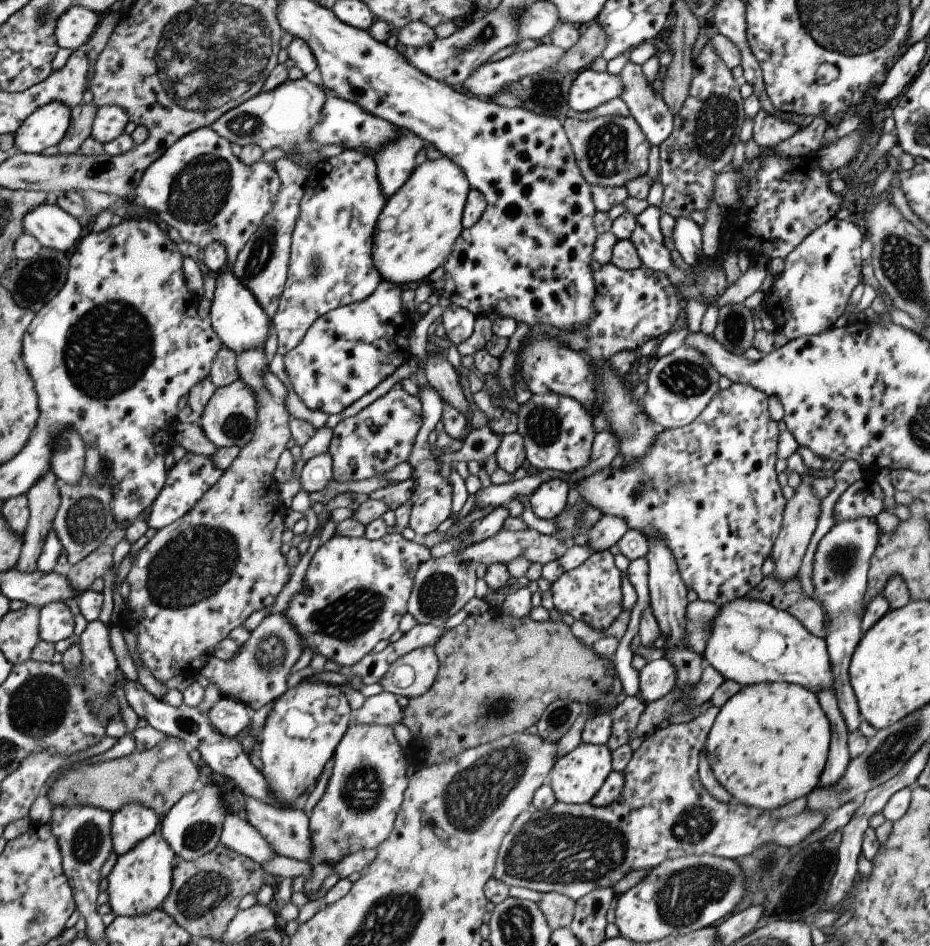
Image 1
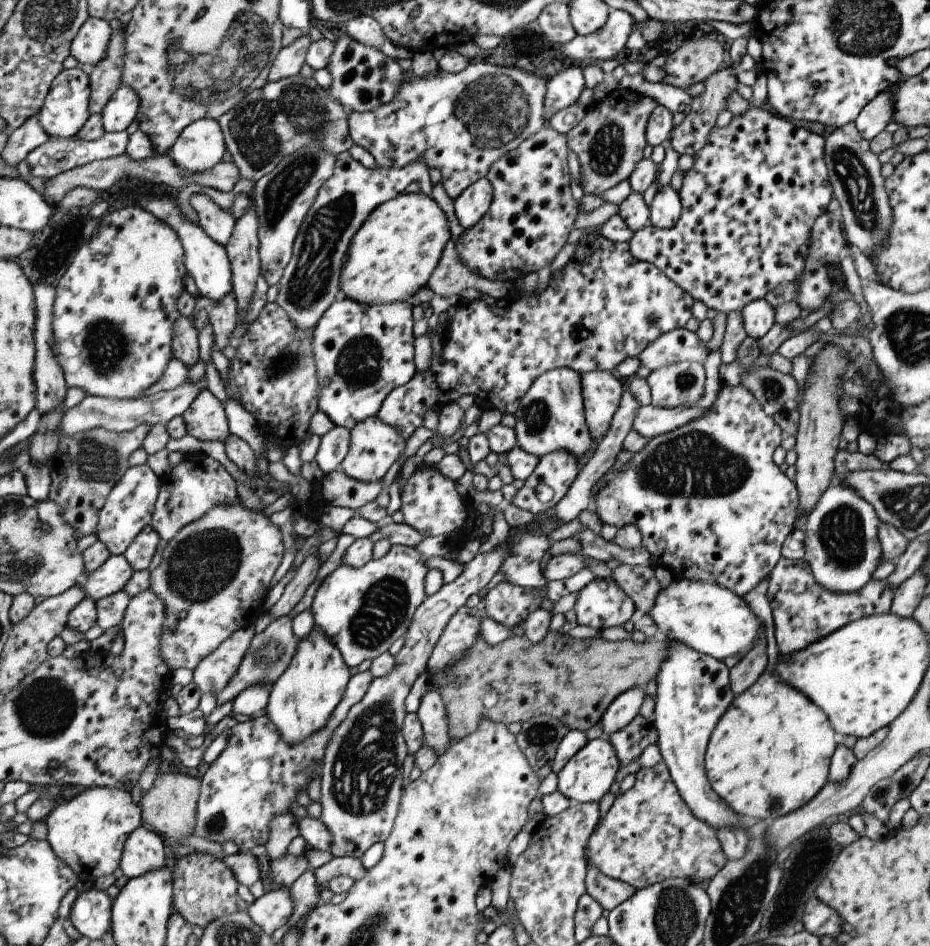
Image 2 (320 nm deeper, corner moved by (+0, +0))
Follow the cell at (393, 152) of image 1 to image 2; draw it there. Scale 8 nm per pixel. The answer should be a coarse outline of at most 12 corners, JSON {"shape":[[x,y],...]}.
{"shape":[[403,74],[347,115],[381,168],[422,155],[455,200],[543,127],[546,77]]}

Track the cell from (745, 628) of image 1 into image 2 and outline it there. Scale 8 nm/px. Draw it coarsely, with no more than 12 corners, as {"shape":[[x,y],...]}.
{"shape":[[673,579],[647,616],[720,661],[743,656],[761,622],[715,583]]}

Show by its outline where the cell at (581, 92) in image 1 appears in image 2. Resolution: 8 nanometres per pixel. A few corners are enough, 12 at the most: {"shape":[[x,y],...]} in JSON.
{"shape":[[582,69],[558,70],[548,77],[544,119],[571,106],[584,88]]}

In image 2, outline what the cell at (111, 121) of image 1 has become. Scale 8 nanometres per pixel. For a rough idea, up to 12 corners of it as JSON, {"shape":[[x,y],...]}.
{"shape":[[119,85],[100,110],[105,133],[124,131],[139,108],[135,91]]}

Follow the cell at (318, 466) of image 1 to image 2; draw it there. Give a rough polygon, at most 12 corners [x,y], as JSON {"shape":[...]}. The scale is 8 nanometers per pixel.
{"shape":[[337,426],[320,438],[314,459],[324,475],[338,470],[350,432]]}

